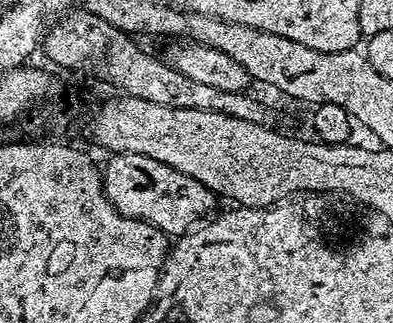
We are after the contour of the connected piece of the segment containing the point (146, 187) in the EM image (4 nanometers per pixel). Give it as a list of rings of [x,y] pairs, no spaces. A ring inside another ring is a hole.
[[[114,154],[108,160],[110,162],[103,166],[105,195],[123,216],[142,218],[167,236],[180,236],[190,233],[198,223],[214,213],[213,191],[167,164],[159,164],[159,160],[138,154]]]

